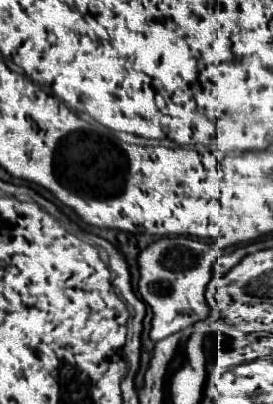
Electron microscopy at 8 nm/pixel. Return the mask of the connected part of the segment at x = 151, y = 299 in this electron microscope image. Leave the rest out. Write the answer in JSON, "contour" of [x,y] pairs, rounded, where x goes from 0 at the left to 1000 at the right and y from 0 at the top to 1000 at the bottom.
{"contour":[[[700,587],[575,592],[502,631],[502,656],[509,656],[509,700],[502,700],[509,730],[560,770],[553,819],[546,819],[553,844],[604,839],[604,834],[648,824],[656,814],[678,814],[678,809],[736,795],[736,785],[751,785],[751,705],[780,686],[766,671],[766,601],[758,597],[700,592]]]}

